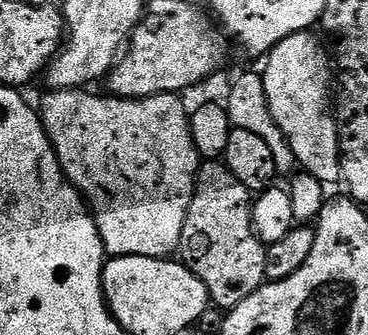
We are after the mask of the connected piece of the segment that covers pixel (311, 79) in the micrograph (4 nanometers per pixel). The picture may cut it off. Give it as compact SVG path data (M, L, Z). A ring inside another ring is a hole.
M297 31L284 37L284 41L265 56L266 71L261 72L261 77L272 117L276 125L280 125L297 166L305 174L316 177L316 181L331 185L342 178L342 157L338 154L339 120L332 110L332 91L330 95L332 59L327 44L319 39L310 31Z

